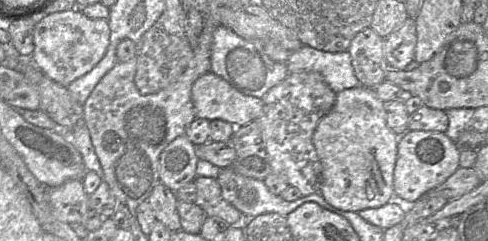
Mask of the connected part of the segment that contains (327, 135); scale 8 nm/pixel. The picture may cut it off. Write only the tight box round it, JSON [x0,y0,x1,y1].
[312,85,398,212]

